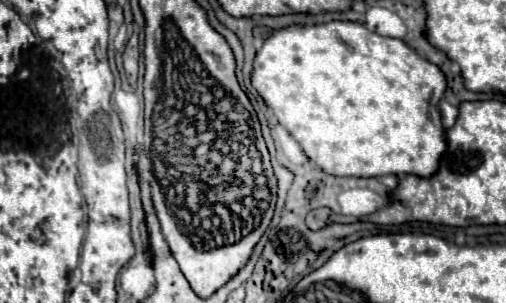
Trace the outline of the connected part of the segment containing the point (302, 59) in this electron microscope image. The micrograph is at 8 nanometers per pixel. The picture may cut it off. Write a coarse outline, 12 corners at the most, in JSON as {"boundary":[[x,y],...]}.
{"boundary":[[360,22],[290,26],[252,86],[334,176],[430,178],[444,72]]}

